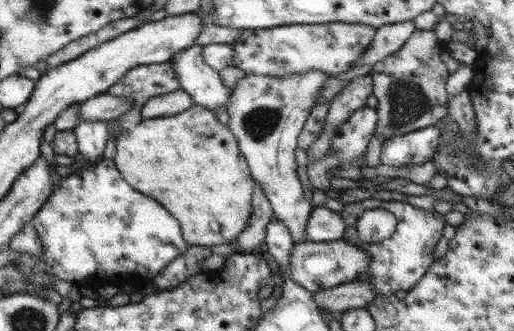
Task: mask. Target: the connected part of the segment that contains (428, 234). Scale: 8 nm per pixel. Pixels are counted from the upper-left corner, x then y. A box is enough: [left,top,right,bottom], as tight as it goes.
[340,199,444,294]

